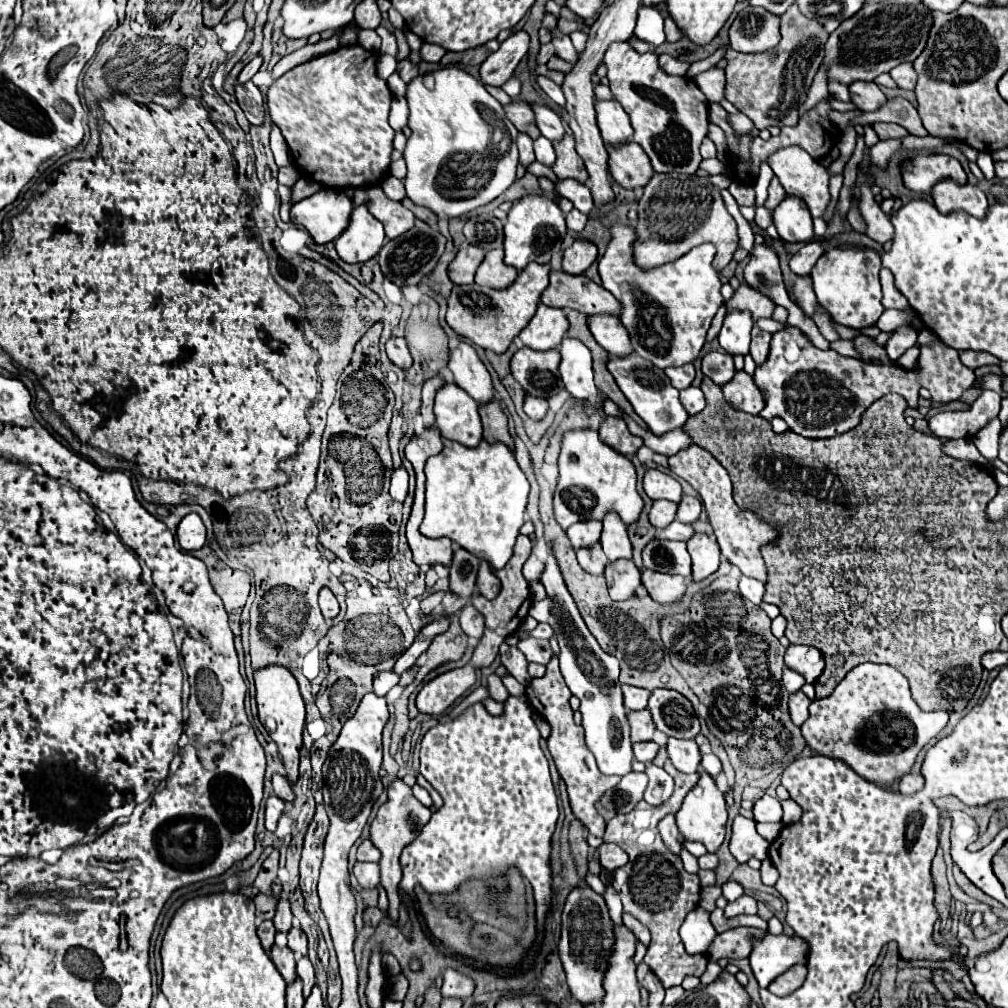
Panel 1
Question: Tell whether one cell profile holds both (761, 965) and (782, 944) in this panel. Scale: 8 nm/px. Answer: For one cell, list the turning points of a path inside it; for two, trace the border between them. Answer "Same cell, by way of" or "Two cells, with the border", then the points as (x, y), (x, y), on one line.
Same cell, by way of (773, 957)

